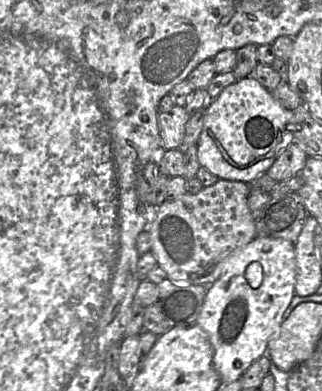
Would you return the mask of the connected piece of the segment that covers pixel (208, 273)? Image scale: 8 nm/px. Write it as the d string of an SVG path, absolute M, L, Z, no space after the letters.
M219 179L197 194L165 201L153 213L149 226L151 253L176 286L206 286L223 273L225 259L256 237L255 222L247 204L248 183Z

